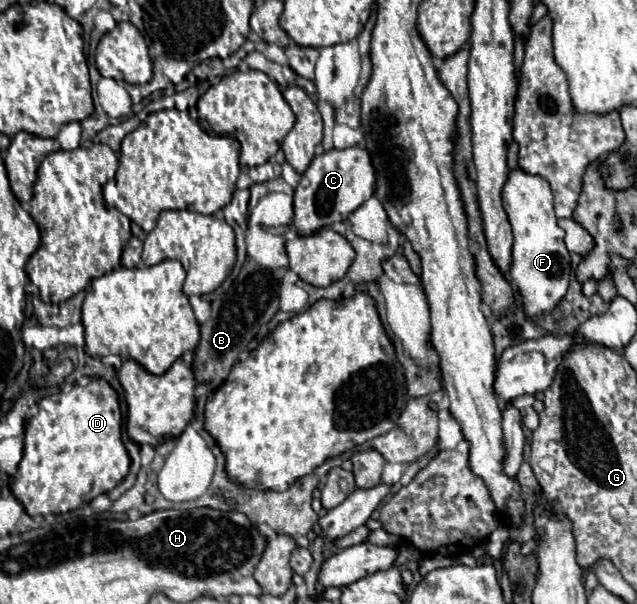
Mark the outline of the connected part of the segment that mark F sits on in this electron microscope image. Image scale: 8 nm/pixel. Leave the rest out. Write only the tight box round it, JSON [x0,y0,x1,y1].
[501,168,571,316]

